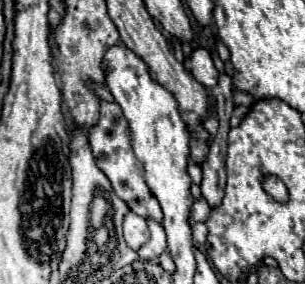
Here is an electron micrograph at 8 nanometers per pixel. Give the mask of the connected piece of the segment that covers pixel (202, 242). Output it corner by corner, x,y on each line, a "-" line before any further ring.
205,223
193,225
193,239
201,249
205,249
205,245
207,245
207,225

